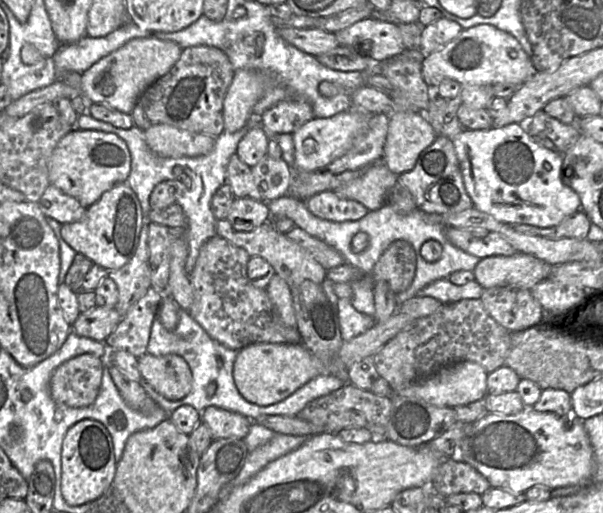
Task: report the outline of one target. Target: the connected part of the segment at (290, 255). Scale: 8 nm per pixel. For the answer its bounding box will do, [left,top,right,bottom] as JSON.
[216,219,327,286]

